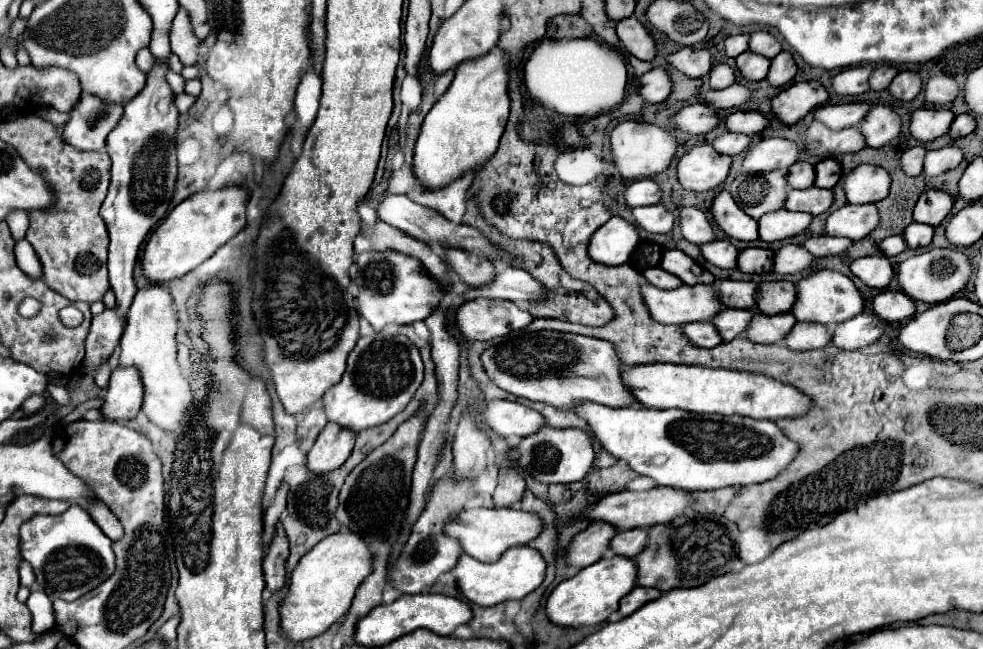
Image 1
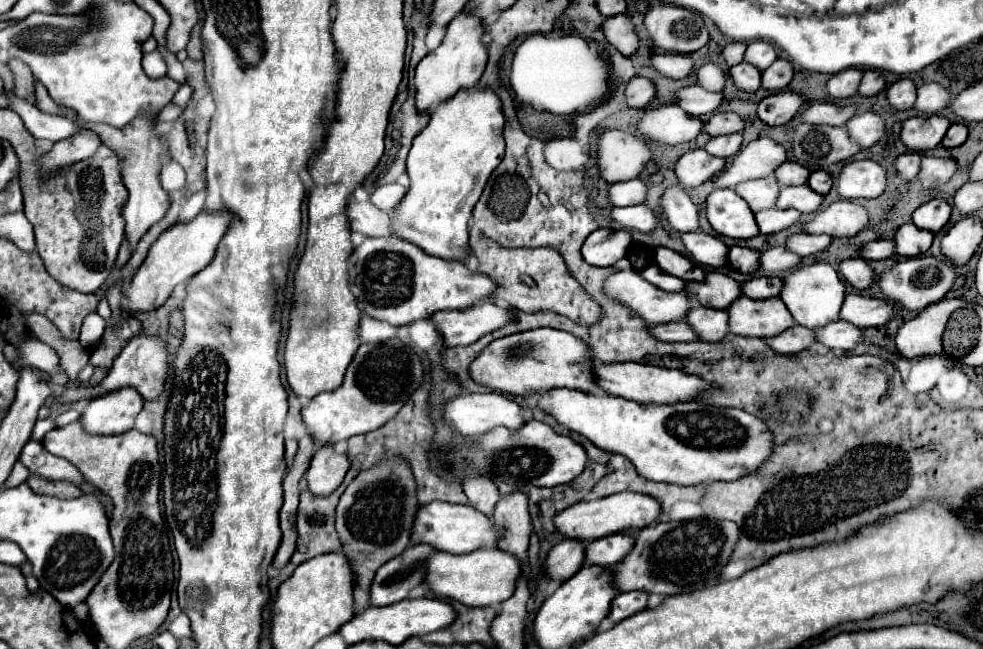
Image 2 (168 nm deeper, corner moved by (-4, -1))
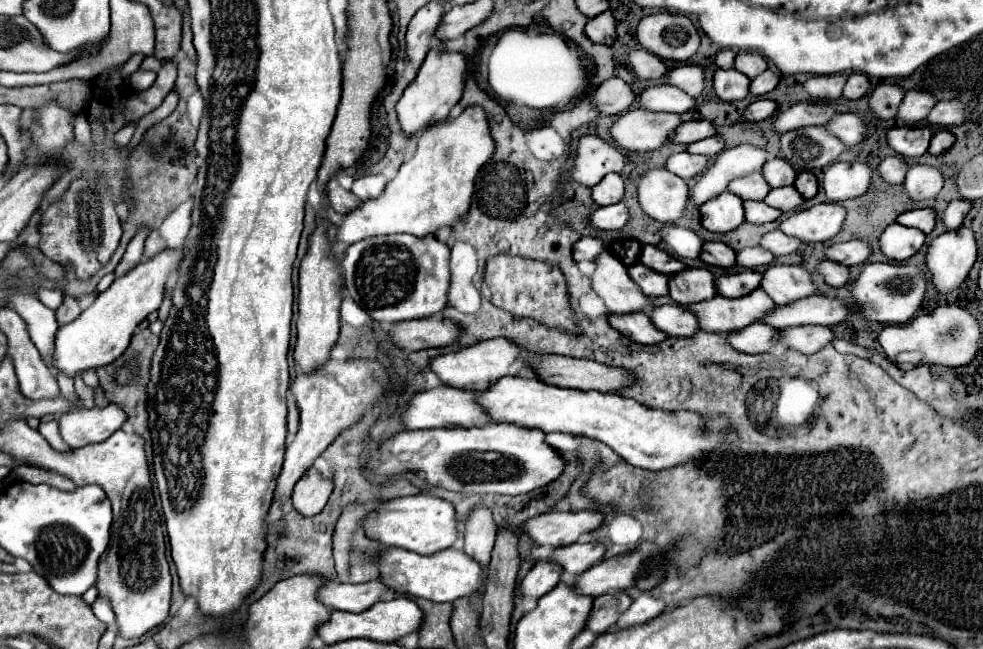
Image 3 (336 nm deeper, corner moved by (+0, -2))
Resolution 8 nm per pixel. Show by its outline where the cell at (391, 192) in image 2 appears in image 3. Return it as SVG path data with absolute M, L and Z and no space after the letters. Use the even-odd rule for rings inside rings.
M382 174L376 176L362 176L354 182L352 192L364 202L364 200L374 200L376 196L380 196L380 192L386 188L388 180Z

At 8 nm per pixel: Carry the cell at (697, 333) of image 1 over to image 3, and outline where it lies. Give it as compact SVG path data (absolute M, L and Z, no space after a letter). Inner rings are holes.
M634 312L628 316L608 316L612 328L622 332L626 338L638 342L638 344L658 344L664 342L666 336L660 332L648 314L644 312Z

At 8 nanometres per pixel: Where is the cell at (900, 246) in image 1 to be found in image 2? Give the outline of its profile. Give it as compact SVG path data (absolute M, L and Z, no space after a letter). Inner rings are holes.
M870 241L860 249L860 257L866 261L878 261L886 259L894 253L894 243L892 241Z

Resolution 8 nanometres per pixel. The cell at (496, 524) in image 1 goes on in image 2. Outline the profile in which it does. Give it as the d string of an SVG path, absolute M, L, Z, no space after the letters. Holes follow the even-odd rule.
M432 501L428 505L420 505L412 525L412 543L428 543L436 551L446 553L468 553L476 551L482 545L494 545L496 527L492 527L492 519L484 519L480 511L470 505L456 505L446 501Z

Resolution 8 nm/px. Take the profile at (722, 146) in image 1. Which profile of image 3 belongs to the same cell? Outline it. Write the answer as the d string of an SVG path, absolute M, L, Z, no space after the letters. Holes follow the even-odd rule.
M712 136L694 144L688 144L690 154L704 154L704 156L716 156L724 150L724 138L722 136Z

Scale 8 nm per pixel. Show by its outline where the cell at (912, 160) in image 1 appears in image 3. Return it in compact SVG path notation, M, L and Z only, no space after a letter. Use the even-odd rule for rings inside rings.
M902 156L884 158L878 166L878 172L888 184L902 184L908 172L908 162Z

